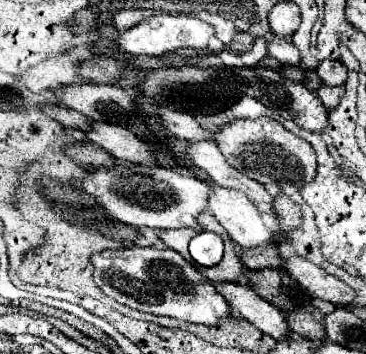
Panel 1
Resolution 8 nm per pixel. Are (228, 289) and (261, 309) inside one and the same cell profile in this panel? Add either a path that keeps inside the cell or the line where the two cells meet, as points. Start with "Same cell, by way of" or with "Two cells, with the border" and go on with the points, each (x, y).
Same cell, by way of (245, 299)

